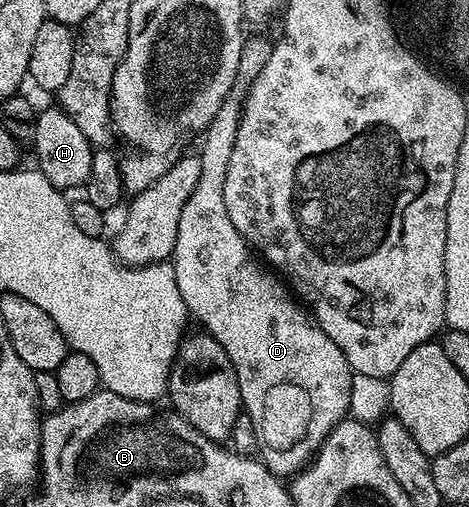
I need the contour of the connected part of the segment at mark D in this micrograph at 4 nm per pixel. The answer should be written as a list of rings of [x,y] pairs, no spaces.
[[[246,37],[242,41],[235,84],[200,139],[199,184],[187,198],[187,204],[179,216],[179,232],[171,261],[175,268],[175,284],[179,284],[179,296],[183,296],[183,304],[227,352],[235,368],[244,413],[253,418],[258,432],[260,461],[273,474],[296,476],[313,461],[317,449],[325,443],[326,436],[349,414],[355,375],[349,369],[339,344],[335,344],[335,340],[331,340],[331,336],[327,336],[327,332],[323,332],[323,328],[310,317],[306,307],[291,293],[290,287],[258,261],[245,237],[227,216],[227,204],[221,189],[223,180],[227,180],[231,148],[235,148],[235,136],[249,89],[255,84],[259,72],[263,72],[263,64],[267,64],[272,51],[273,42],[270,39]]]

